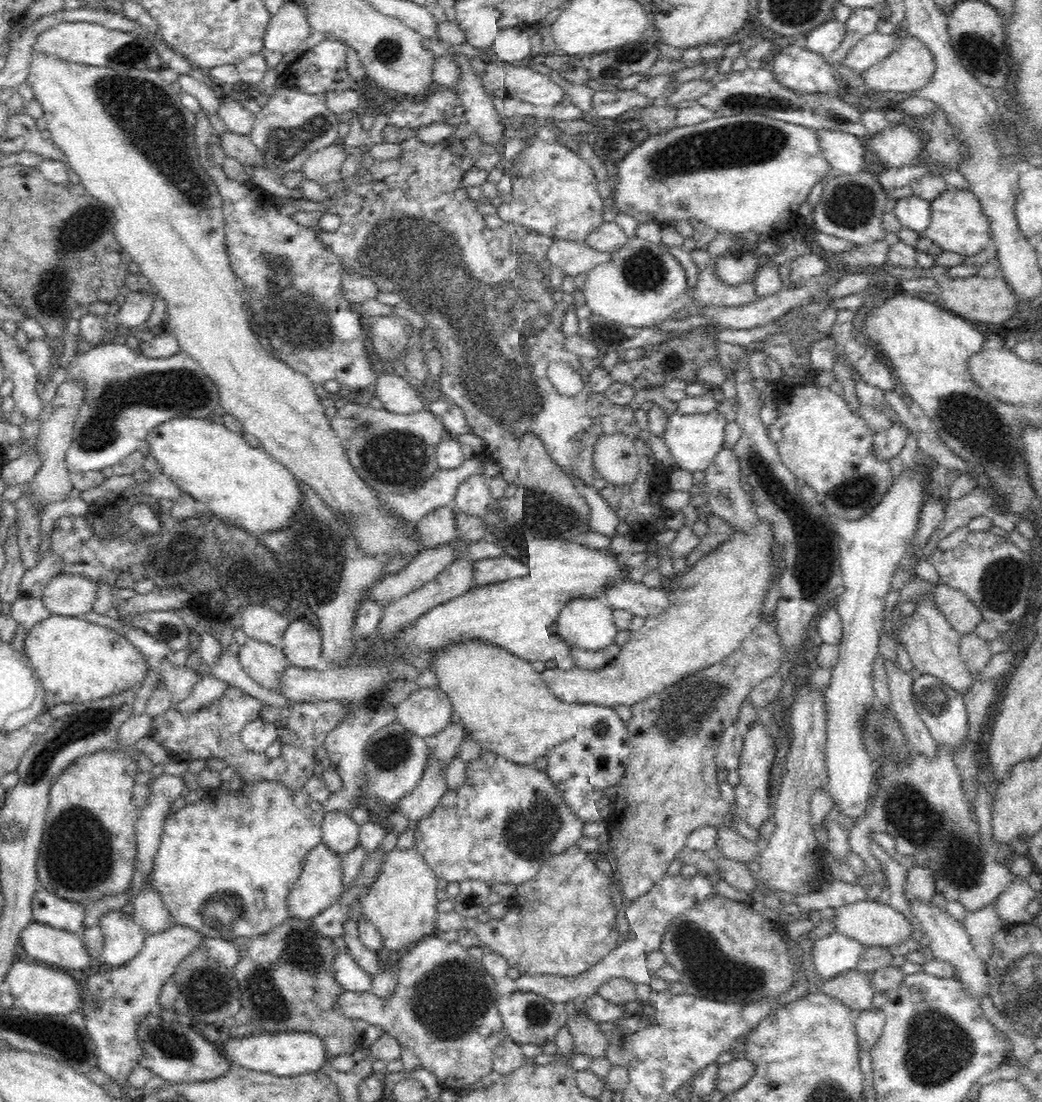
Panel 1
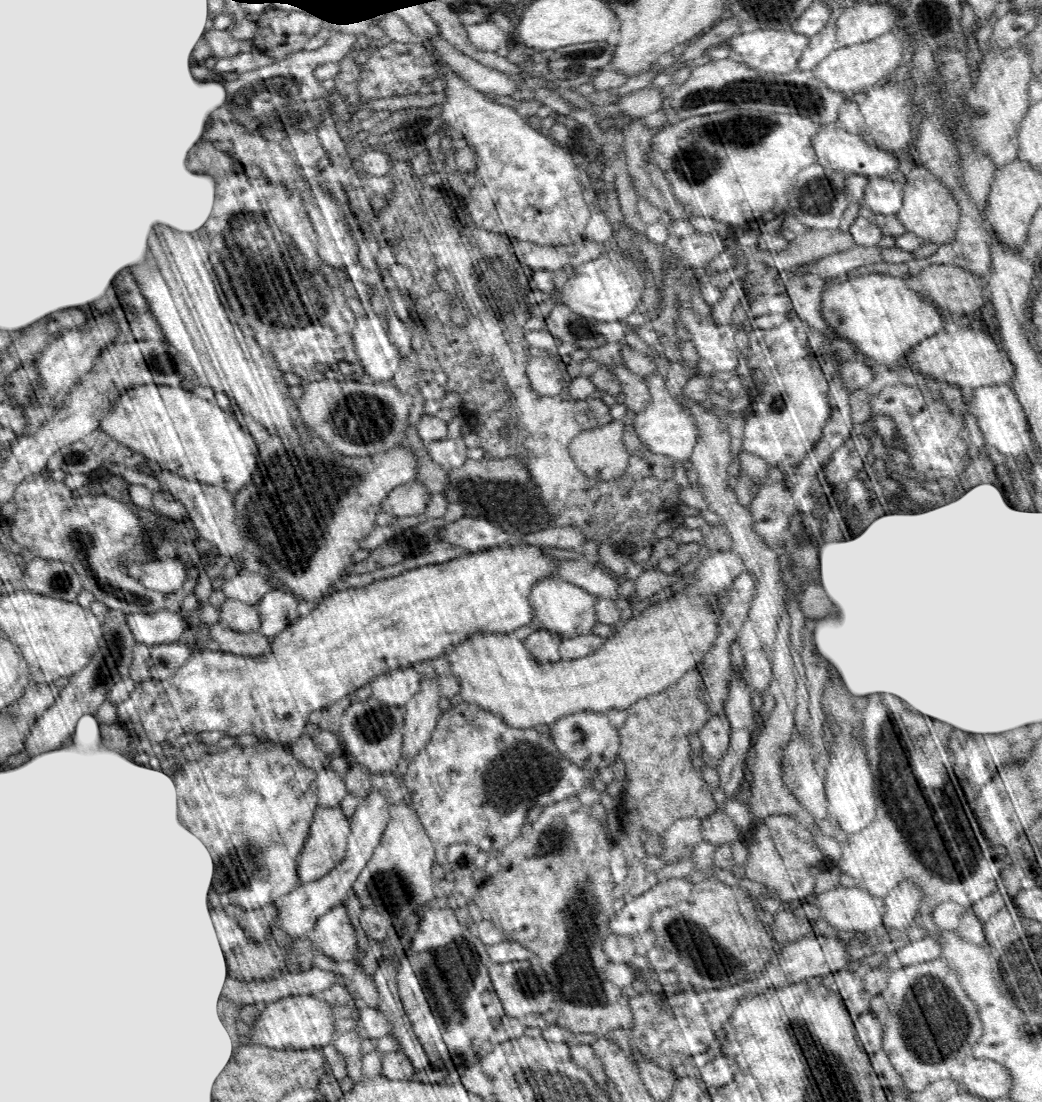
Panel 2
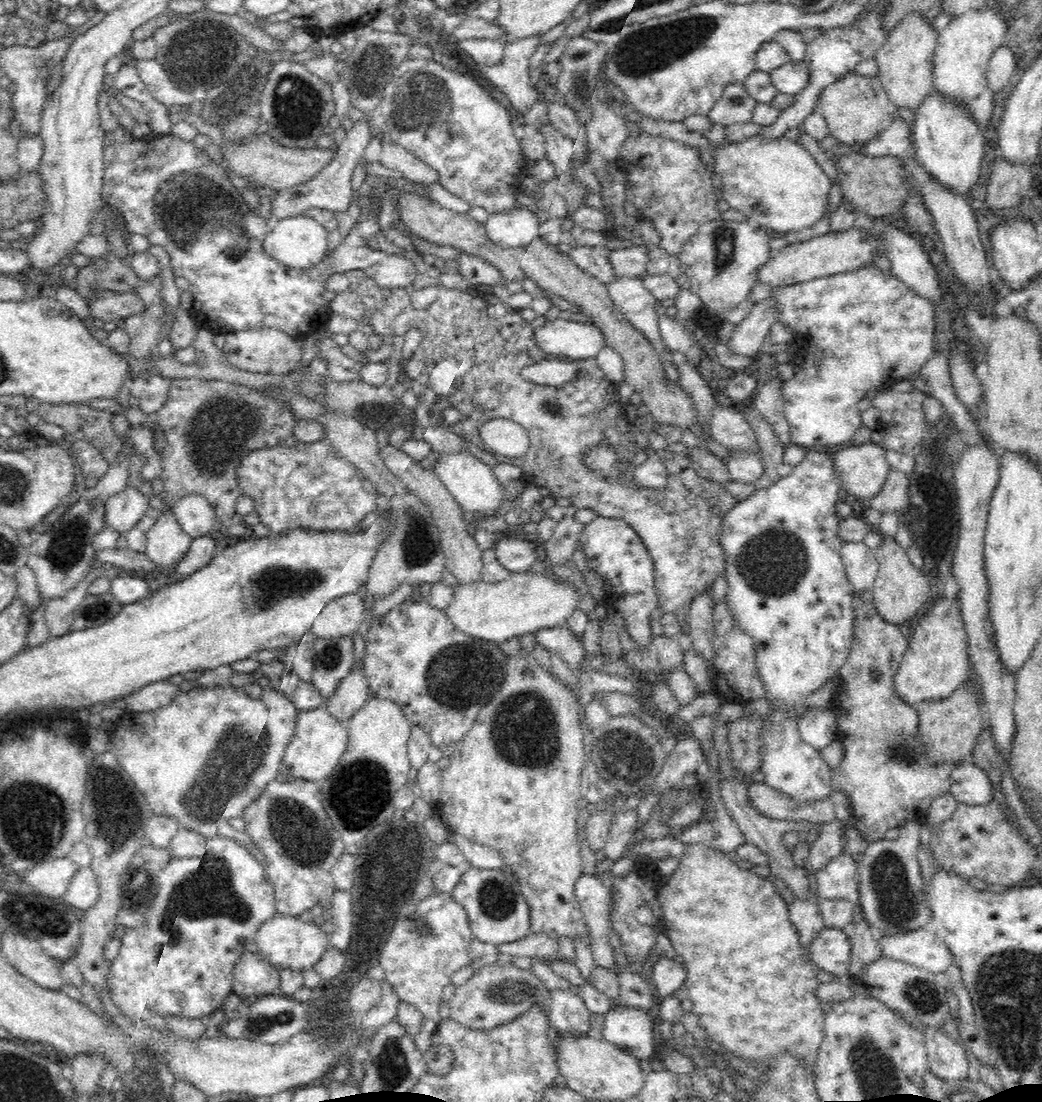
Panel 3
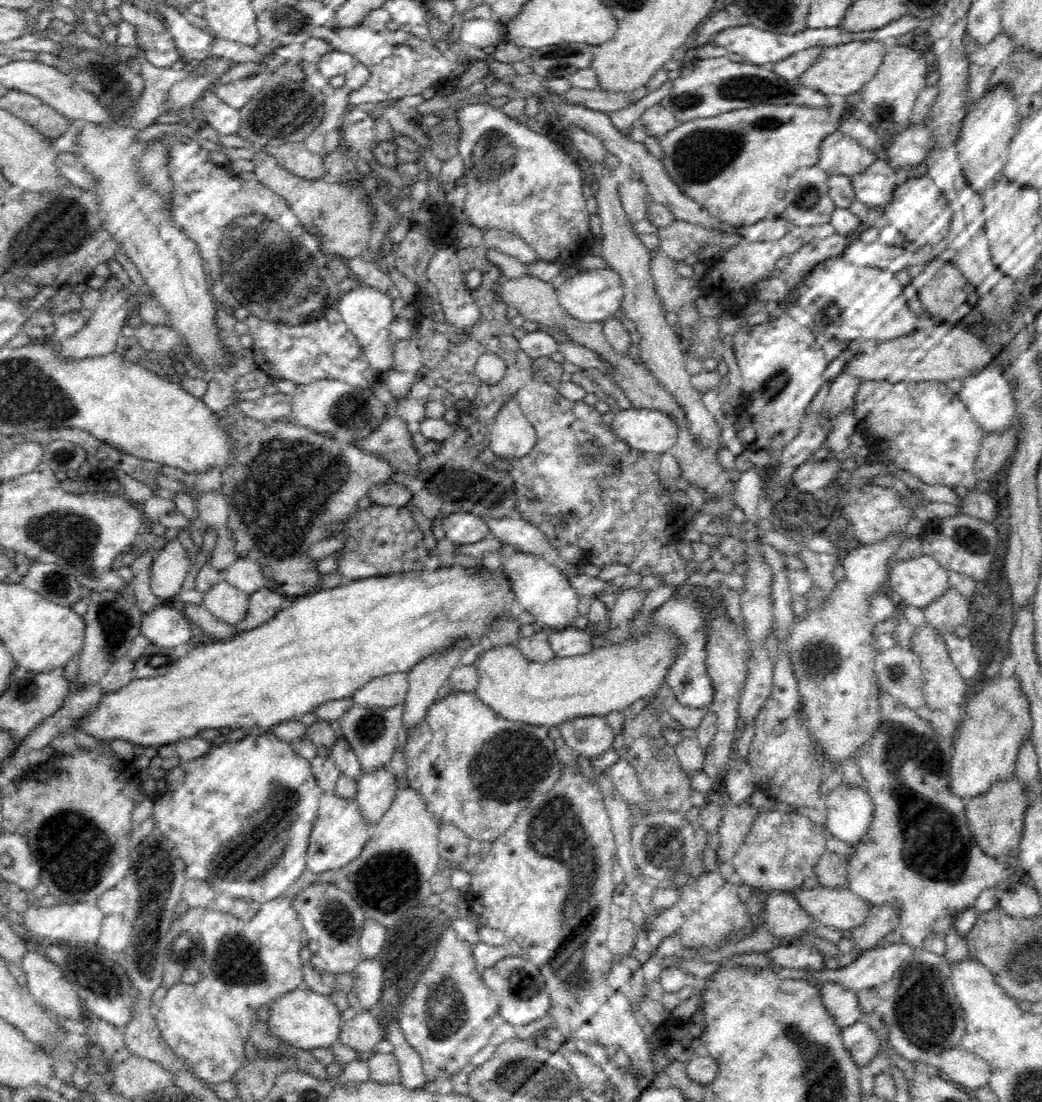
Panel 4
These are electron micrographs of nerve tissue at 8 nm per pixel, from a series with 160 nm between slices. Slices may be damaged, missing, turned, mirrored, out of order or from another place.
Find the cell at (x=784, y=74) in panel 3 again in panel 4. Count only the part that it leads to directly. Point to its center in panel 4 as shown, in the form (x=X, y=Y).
(x=876, y=186)

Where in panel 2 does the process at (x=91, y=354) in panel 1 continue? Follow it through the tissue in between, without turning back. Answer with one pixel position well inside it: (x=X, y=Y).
(x=122, y=366)

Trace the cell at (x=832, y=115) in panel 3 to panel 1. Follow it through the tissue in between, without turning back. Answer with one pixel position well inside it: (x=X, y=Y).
(x=958, y=225)

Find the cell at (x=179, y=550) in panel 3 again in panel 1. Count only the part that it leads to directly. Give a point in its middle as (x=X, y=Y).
(x=265, y=664)

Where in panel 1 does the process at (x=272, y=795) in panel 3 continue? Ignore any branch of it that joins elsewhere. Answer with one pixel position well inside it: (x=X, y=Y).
(x=352, y=978)

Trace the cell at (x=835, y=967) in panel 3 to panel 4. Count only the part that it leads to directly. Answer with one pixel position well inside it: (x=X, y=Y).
(x=861, y=1042)

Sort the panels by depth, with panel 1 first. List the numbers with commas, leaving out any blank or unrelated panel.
1, 2, 4, 3

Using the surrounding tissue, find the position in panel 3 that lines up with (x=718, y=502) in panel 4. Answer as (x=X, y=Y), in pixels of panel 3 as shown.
(x=670, y=408)

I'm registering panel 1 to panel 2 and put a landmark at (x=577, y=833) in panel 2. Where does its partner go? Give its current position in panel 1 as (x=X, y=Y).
(x=582, y=868)

